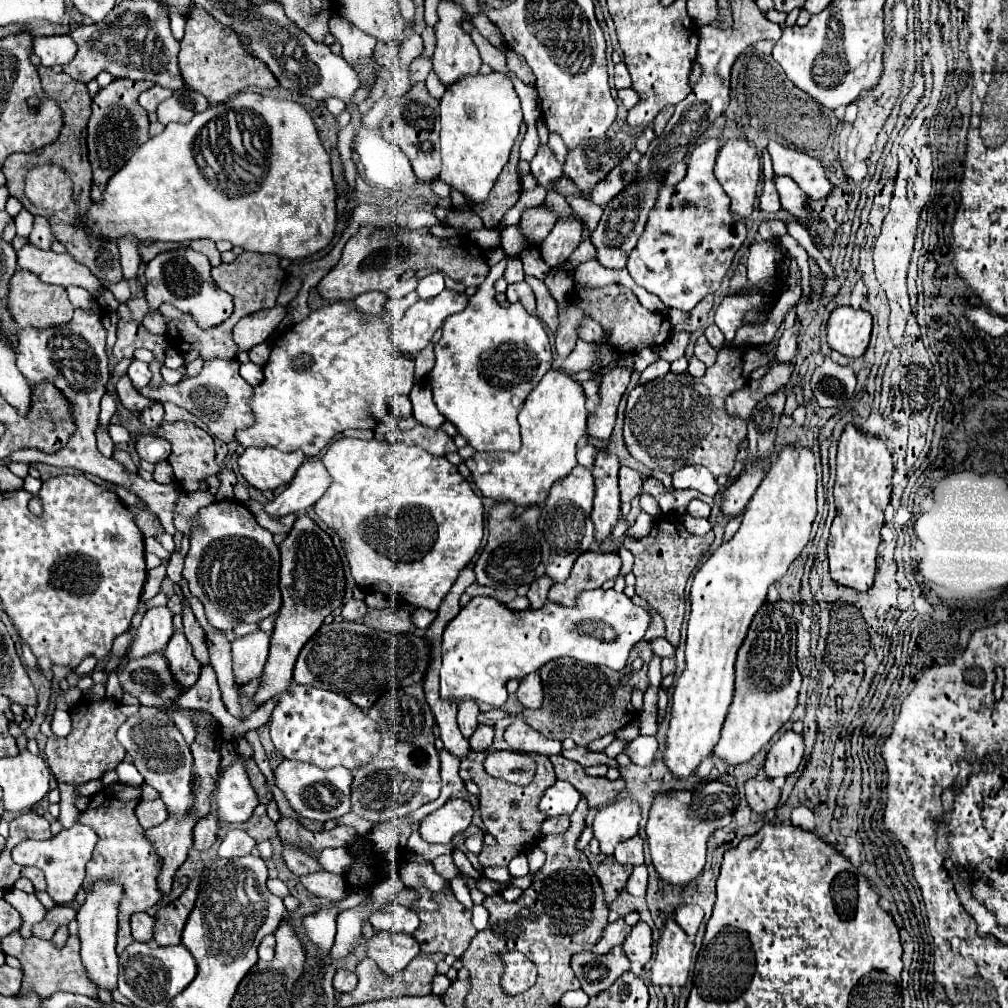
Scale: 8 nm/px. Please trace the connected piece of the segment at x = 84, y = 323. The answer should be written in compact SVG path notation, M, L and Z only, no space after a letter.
M99 306L93 310L75 308L73 318L59 328L23 328L17 334L17 338L19 338L19 346L17 346L19 370L23 372L23 376L27 378L27 382L31 386L39 384L41 380L55 382L57 376L65 378L67 386L57 386L57 388L73 404L75 418L77 418L77 430L71 436L71 440L67 442L67 446L61 448L57 454L19 450L19 452L11 454L9 458L15 462L25 462L25 464L43 462L43 464L51 464L51 466L59 466L59 468L75 468L81 472L95 474L95 476L99 476L111 484L123 486L129 492L143 498L147 502L147 506L159 516L163 530L173 534L175 532L173 506L175 506L175 500L179 498L179 488L175 484L157 484L155 480L145 482L139 474L127 472L127 468L123 468L123 464L117 464L117 460L103 458L97 450L97 444L95 444L99 400L103 398L105 386L109 382L109 358L105 354L107 330L103 326L103 316L105 316L105 312L103 312L103 308L99 310Z

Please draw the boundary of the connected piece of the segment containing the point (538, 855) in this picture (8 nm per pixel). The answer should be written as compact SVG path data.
M535 846L533 850L529 850L527 852L527 858L529 858L529 868L531 868L531 872L535 874L541 866L543 866L543 862L545 862L545 854L543 852L539 852L539 848Z

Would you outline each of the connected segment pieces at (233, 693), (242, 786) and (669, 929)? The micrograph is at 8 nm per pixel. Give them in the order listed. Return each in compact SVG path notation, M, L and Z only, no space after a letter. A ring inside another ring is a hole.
M215 630L213 634L207 634L207 646L211 656L211 666L217 672L223 704L235 718L243 718L239 708L239 692L235 688L235 678L231 672L231 642L227 640L223 630Z
M239 756L239 760L235 760L219 774L211 796L211 814L215 814L221 822L245 822L251 818L255 806L259 804L245 772L247 760L251 758Z
M669 920L657 942L657 954L651 966L651 984L677 988L685 986L691 968L691 952L693 942L675 920Z

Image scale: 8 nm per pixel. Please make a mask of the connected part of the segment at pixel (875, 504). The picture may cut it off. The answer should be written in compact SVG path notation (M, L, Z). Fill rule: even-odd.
M847 424L837 450L837 478L835 478L835 506L837 516L831 524L827 554L831 578L839 584L851 586L859 592L869 590L875 576L875 560L879 546L879 532L885 522L883 512L891 498L893 462L887 442L871 436L853 424Z

